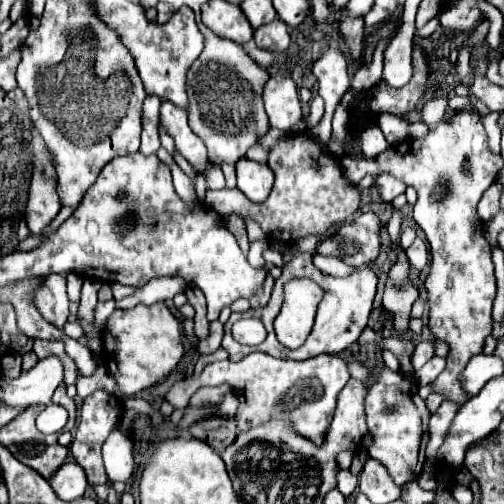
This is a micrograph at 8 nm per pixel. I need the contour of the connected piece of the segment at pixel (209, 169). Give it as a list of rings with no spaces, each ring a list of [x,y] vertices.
[[[206,164],[206,168],[204,168],[204,178],[206,178],[206,184],[208,184],[210,190],[220,190],[220,188],[224,188],[224,174],[222,174],[220,166]]]

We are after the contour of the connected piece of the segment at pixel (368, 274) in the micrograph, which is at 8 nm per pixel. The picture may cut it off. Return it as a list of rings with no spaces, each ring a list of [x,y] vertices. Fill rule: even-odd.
[[[296,252],[292,256],[292,262],[284,264],[282,267],[282,278],[278,278],[275,281],[272,289],[272,298],[268,302],[266,308],[260,308],[260,310],[248,310],[248,312],[242,312],[242,314],[232,314],[230,320],[224,324],[224,340],[222,340],[222,348],[230,354],[230,360],[236,362],[236,360],[242,360],[246,354],[254,352],[254,350],[260,350],[260,352],[266,352],[274,358],[290,358],[290,360],[306,360],[306,358],[314,358],[314,356],[320,356],[320,354],[340,354],[342,350],[346,350],[352,342],[356,342],[362,334],[362,330],[366,328],[368,324],[368,316],[372,312],[372,302],[374,302],[374,296],[376,296],[376,284],[378,284],[378,278],[376,274],[366,266],[362,270],[356,270],[352,276],[348,278],[334,278],[327,274],[322,274],[316,266],[313,264],[313,254],[306,252]],[[293,278],[310,278],[316,280],[324,290],[324,298],[322,298],[322,304],[318,306],[318,316],[316,316],[316,322],[312,326],[312,332],[308,336],[308,340],[296,348],[296,350],[290,350],[286,346],[282,346],[274,334],[274,318],[278,316],[278,304],[282,304],[282,284],[286,280]],[[240,318],[258,318],[264,326],[266,326],[266,340],[258,346],[242,346],[238,344],[232,334],[230,334],[230,326],[240,320]]]

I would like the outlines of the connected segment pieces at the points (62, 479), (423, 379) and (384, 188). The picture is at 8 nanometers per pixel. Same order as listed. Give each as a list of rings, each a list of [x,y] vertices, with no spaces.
[[[68,462],[68,464],[62,464],[58,472],[50,478],[50,486],[62,500],[70,502],[84,496],[88,482],[82,466],[78,466],[76,462]]]
[[[434,356],[434,358],[430,358],[418,372],[416,372],[416,380],[418,380],[418,384],[432,384],[434,380],[436,380],[436,376],[444,370],[444,366],[446,366],[446,360],[444,358],[438,358],[438,356]]]
[[[380,174],[380,176],[376,176],[376,188],[384,202],[392,202],[398,194],[402,194],[406,190],[406,184],[394,176]]]

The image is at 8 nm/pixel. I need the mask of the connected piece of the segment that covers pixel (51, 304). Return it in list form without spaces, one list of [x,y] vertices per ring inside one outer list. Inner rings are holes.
[[[50,274],[40,290],[34,294],[34,304],[48,322],[62,328],[70,316],[66,278],[62,274]]]

